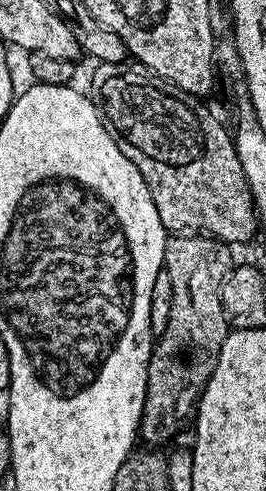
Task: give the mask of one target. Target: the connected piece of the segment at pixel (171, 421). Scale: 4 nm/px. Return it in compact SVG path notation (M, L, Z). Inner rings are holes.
M176 233L165 242L163 270L170 277L170 285L174 289L174 297L170 305L170 321L166 321L163 335L155 340L152 356L148 362L148 380L146 381L146 401L140 418L139 438L145 444L160 445L168 443L184 426L189 426L195 416L196 406L200 404L200 395L206 389L210 377L214 373L214 365L218 365L218 353L222 353L222 345L226 341L230 324L224 312L224 282L234 266L233 248L203 233Z

